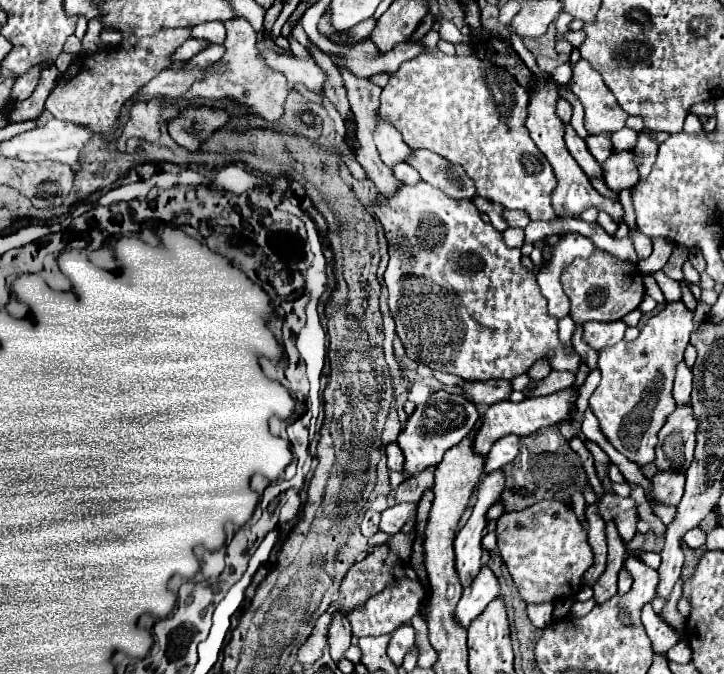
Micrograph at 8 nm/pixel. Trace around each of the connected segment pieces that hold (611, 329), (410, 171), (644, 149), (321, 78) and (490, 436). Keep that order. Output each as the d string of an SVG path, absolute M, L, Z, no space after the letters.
M622 320L616 322L586 322L582 324L584 330L584 342L592 350L602 350L618 344L624 338L626 324Z
M405 162L396 164L392 171L396 179L404 184L415 185L421 181L418 171Z
M640 132L640 140L636 144L636 148L632 150L636 154L636 164L638 164L638 172L640 172L640 180L646 180L650 174L650 168L656 160L656 152L658 152L658 144L654 144L648 136L644 136Z
M270 48L260 52L262 60L276 72L282 72L290 86L304 84L310 92L322 92L326 82L326 72L316 64L312 56L298 58L286 52L274 52Z
M566 388L566 390L560 390L560 392L554 392L550 396L542 396L542 398L526 398L524 402L520 404L514 404L510 400L506 402L496 402L488 408L488 412L484 414L484 424L474 440L474 448L480 452L480 454L488 454L490 452L490 446L502 438L502 436L508 436L508 434L516 434L516 436L528 436L532 434L534 430L538 428L544 428L544 426L552 426L552 424L562 424L566 420L570 420L570 412L572 408L576 406L576 400L578 400L578 390L576 388Z

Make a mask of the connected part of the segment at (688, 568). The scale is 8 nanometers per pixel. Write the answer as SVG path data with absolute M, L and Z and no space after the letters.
M682 542L682 548L684 548L684 554L686 554L686 564L684 564L684 570L682 570L682 578L684 582L690 578L690 574L694 572L694 566L698 564L698 560L692 556L692 550Z

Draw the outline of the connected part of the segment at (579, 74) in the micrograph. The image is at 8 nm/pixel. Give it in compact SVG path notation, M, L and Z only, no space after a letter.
M580 58L574 64L570 90L584 106L584 126L588 134L616 132L624 128L628 114L616 104L616 98L604 84L600 72L596 72L588 60Z

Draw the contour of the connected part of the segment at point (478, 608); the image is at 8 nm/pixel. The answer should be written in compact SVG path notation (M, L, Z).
M490 566L480 568L480 572L472 580L472 584L468 588L464 588L462 598L460 598L458 606L456 606L458 622L466 628L480 612L484 612L484 608L498 594L500 594L500 584L498 584L498 578L492 572L492 568Z

